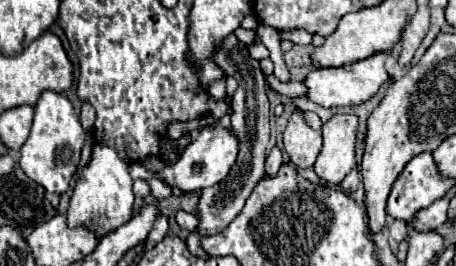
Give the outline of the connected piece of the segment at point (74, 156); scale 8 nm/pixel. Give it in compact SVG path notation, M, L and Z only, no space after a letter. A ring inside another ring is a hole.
M44 90L40 100L34 106L34 122L28 140L20 150L20 168L30 180L44 186L48 192L64 194L70 186L70 180L80 162L80 150L84 144L86 132L80 124L78 114L74 112L70 100L64 94Z

